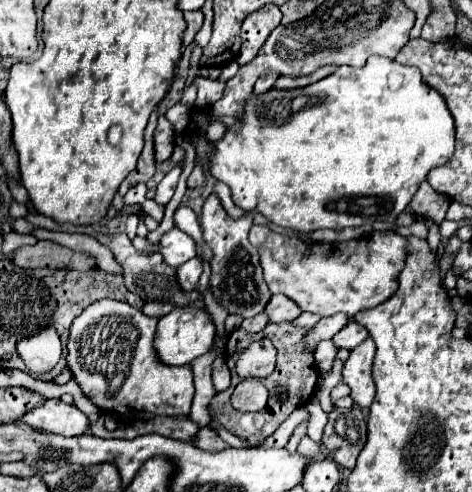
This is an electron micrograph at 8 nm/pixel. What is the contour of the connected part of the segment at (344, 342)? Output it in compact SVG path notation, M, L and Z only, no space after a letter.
M353 320L345 326L345 330L341 330L333 342L339 346L339 348L347 348L347 350L353 350L355 346L359 346L361 340L365 340L369 334L367 330L361 330L361 326L357 326Z

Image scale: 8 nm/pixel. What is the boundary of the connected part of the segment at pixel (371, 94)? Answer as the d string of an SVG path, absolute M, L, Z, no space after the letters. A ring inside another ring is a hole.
M373 56L363 68L340 66L335 74L305 88L271 88L265 94L251 94L245 100L243 112L237 114L237 124L229 126L225 136L213 142L209 174L231 188L233 202L245 212L259 212L281 228L313 232L319 228L363 226L377 220L395 222L427 172L445 164L453 150L455 126L439 92L433 92L421 80L417 68ZM391 72L403 78L399 90L389 88ZM299 96L305 98L305 102L293 112L293 100Z

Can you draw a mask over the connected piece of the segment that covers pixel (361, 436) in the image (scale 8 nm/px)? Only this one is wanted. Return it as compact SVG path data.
M357 406L349 410L333 408L323 434L325 454L337 466L353 470L365 442L367 442L367 426L363 412Z

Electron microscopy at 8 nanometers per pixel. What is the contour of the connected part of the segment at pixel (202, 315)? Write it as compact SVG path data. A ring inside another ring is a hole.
M175 308L171 314L163 316L155 330L155 356L167 366L185 366L195 358L207 354L215 340L215 326L209 320L205 310L193 310L193 316L187 320L187 308Z

